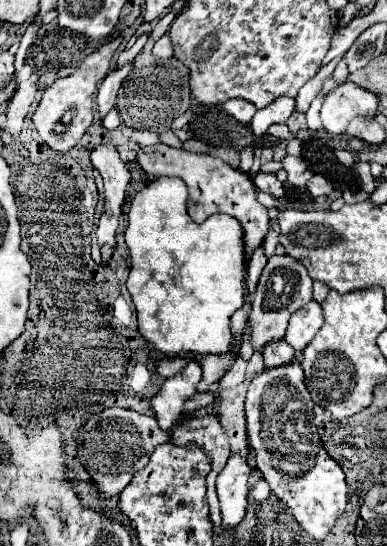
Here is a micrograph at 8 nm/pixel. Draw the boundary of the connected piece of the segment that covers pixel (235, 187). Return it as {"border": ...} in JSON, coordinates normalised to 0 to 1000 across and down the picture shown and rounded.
{"border":[[[398,264],[382,271],[351,271],[357,300],[388,322],[455,322],[475,330],[486,341],[486,392],[501,407],[527,407],[537,396],[579,388],[610,403],[630,418],[630,476],[641,480],[667,451],[682,447],[693,429],[693,385],[661,366],[661,341],[636,315],[594,308],[568,289],[455,275],[429,264]]]}

